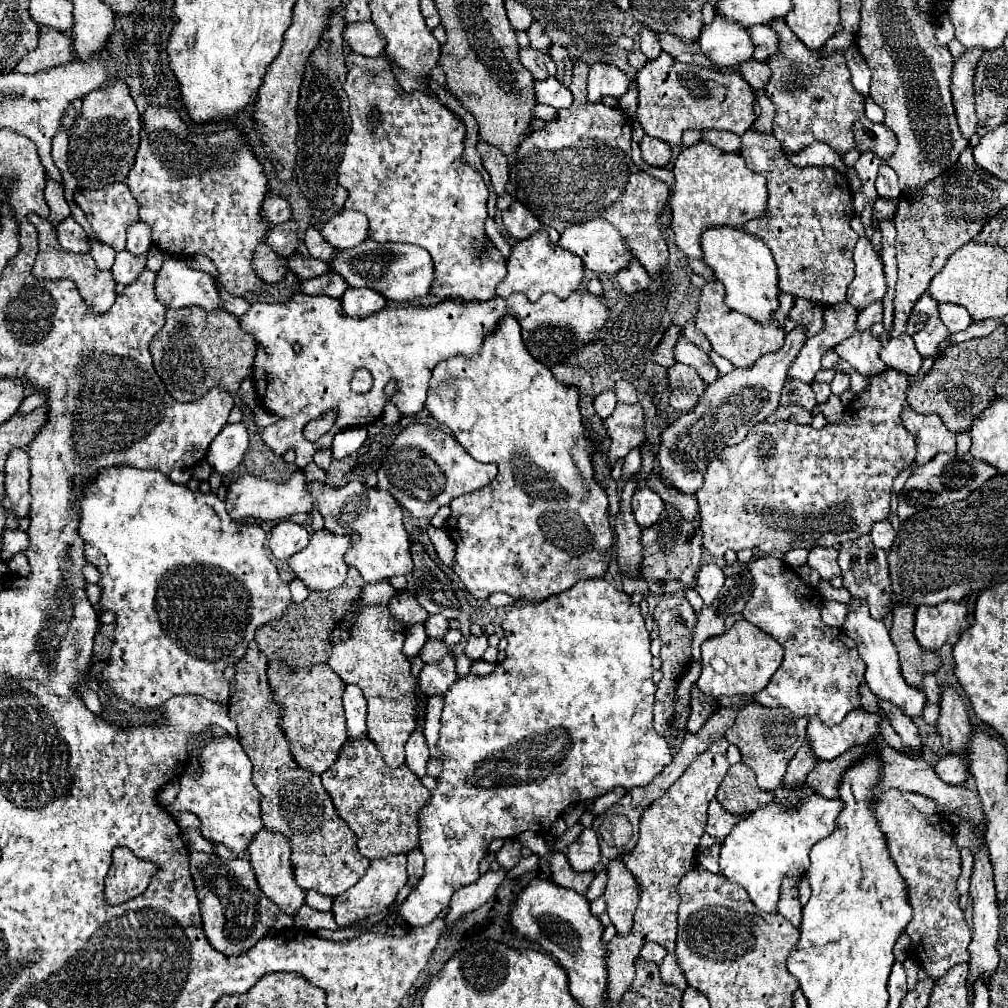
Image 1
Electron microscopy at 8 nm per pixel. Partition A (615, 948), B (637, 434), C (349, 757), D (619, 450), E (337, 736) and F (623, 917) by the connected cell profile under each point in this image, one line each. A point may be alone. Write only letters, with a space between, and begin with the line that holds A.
A
B D
C
E
F

